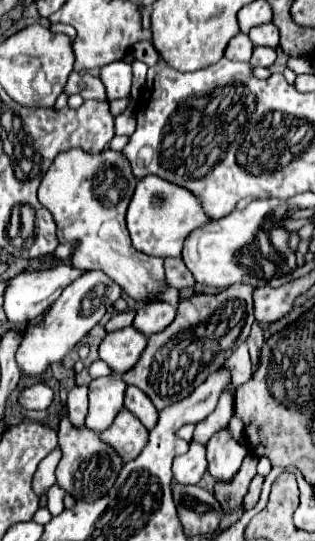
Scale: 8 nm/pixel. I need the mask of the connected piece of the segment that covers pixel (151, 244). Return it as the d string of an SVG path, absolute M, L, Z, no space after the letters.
M147 175L139 179L135 195L127 209L127 229L131 233L133 247L145 255L163 257L163 259L181 257L187 235L209 221L213 219L205 213L201 201L191 191L171 181L165 181L157 175Z

